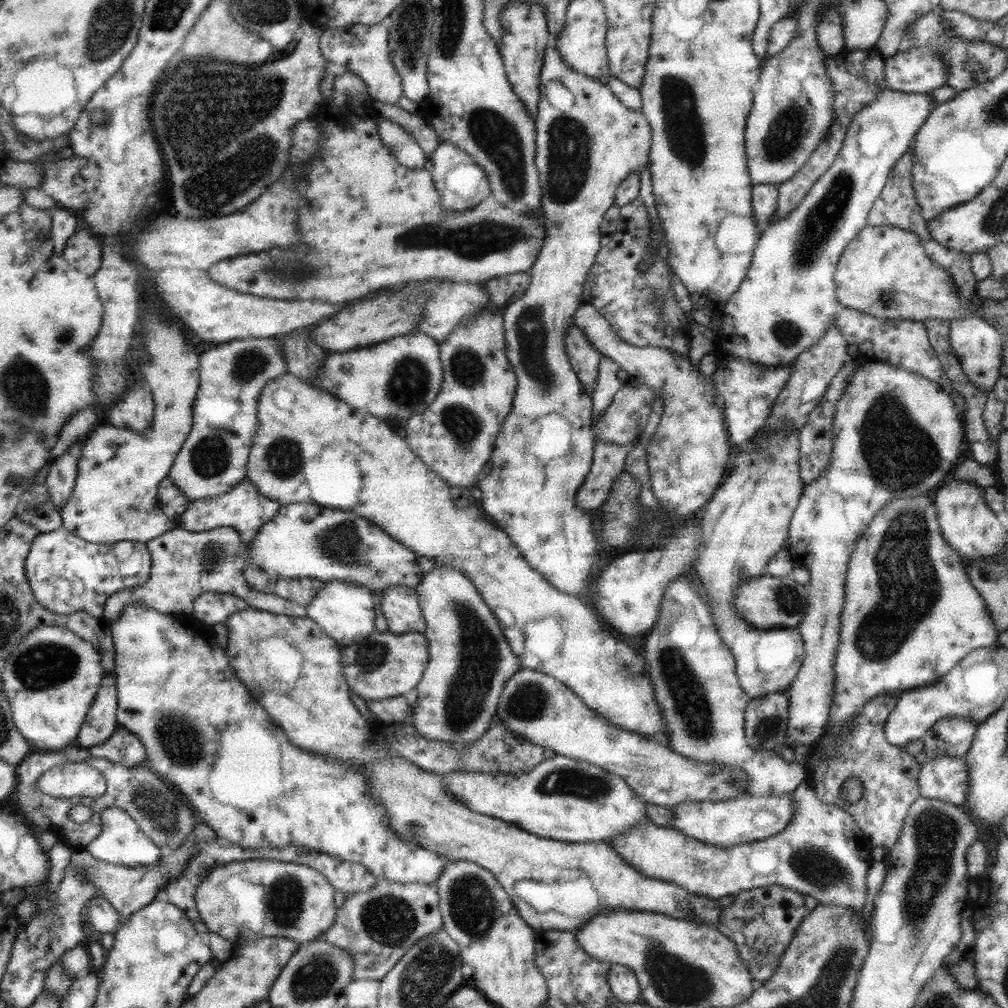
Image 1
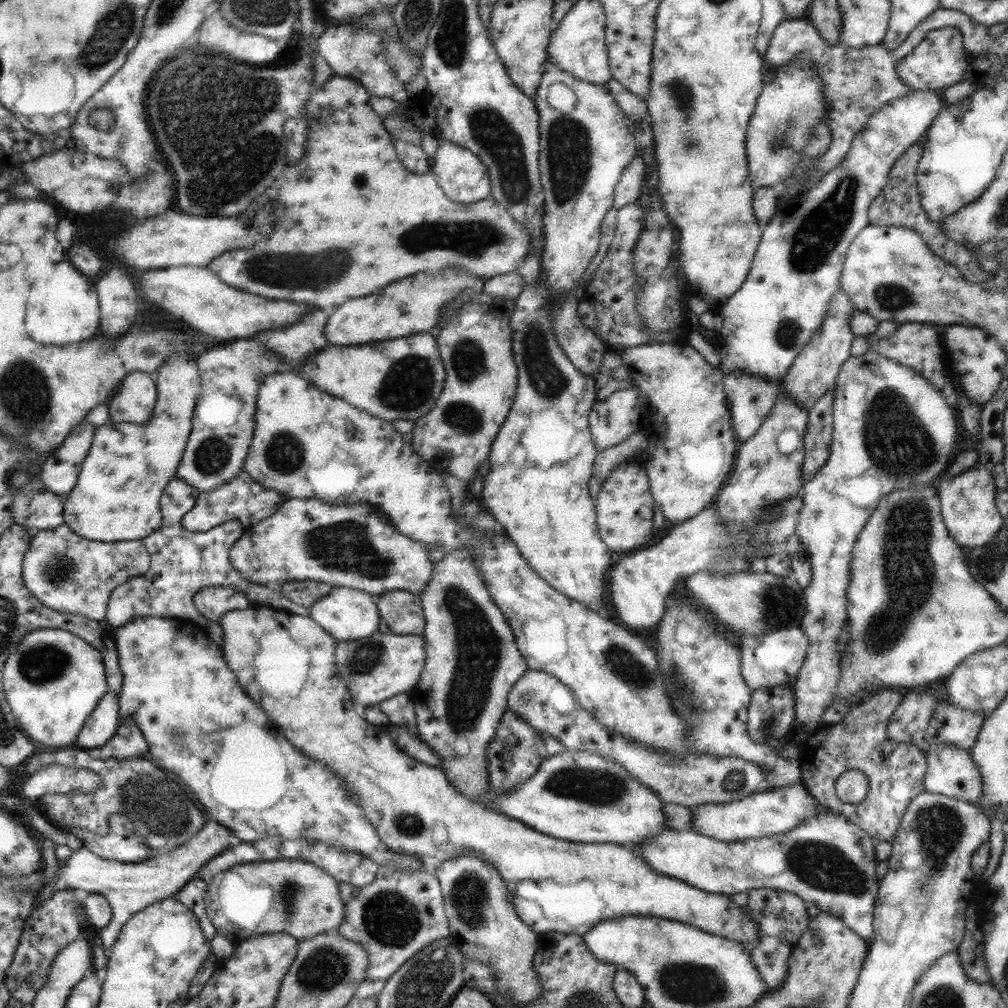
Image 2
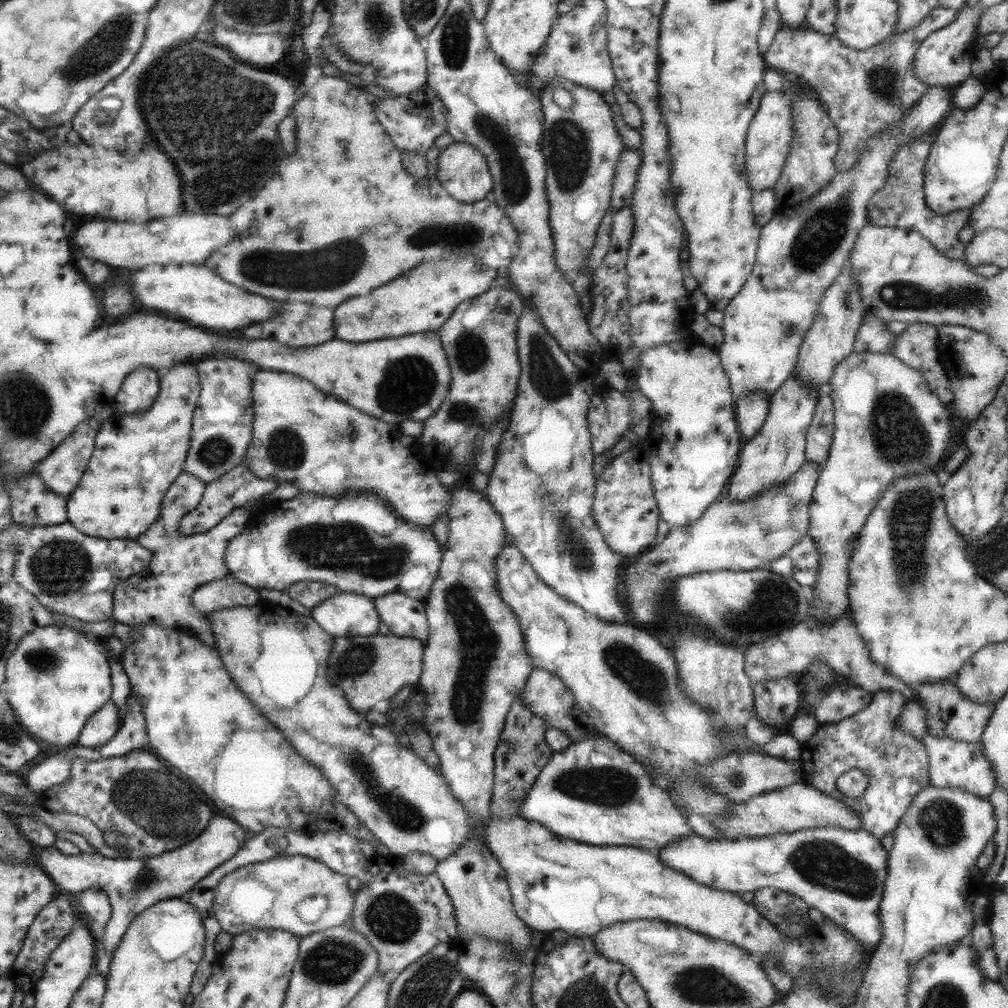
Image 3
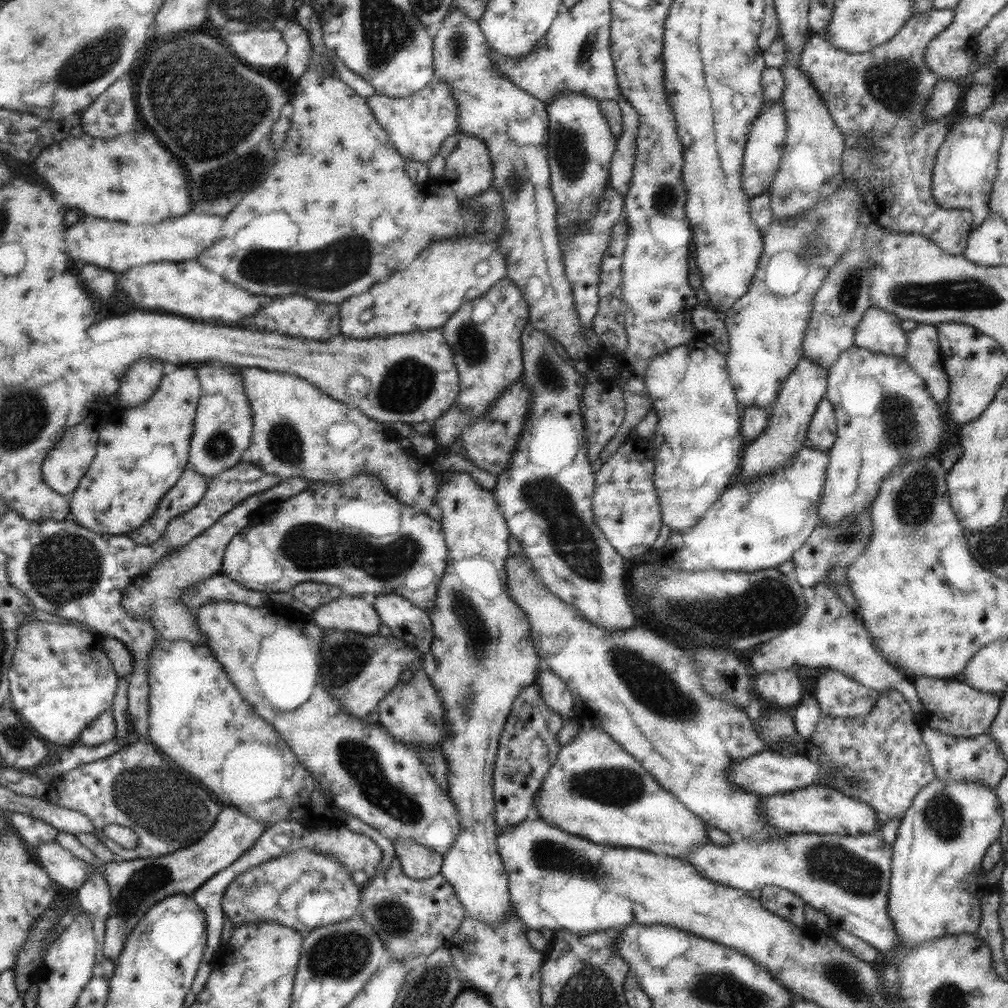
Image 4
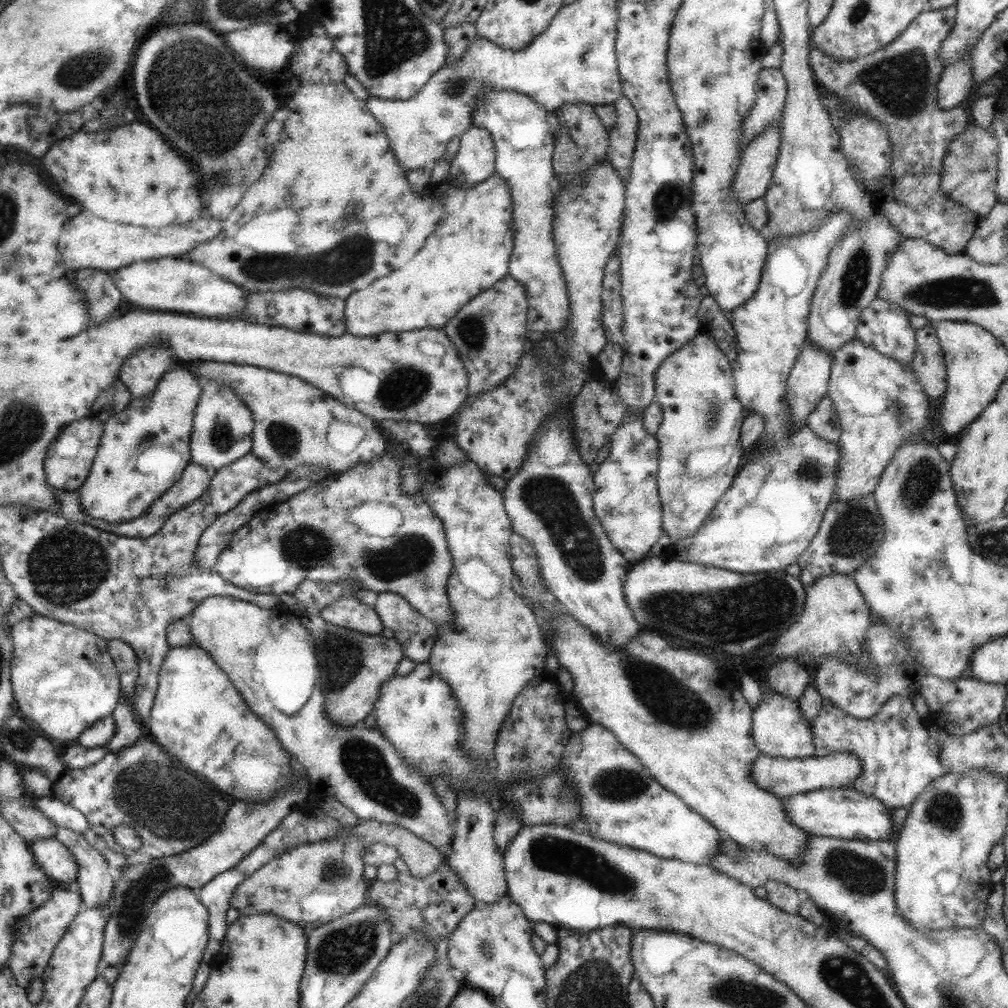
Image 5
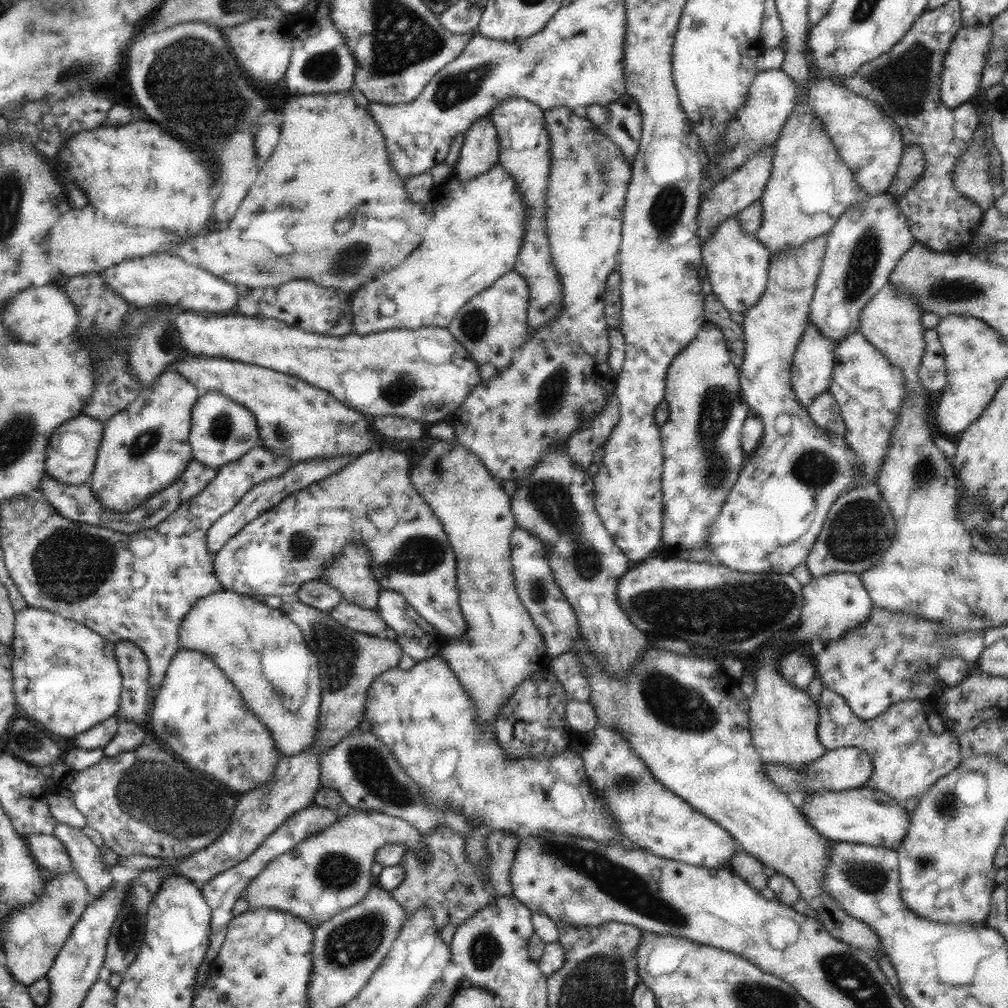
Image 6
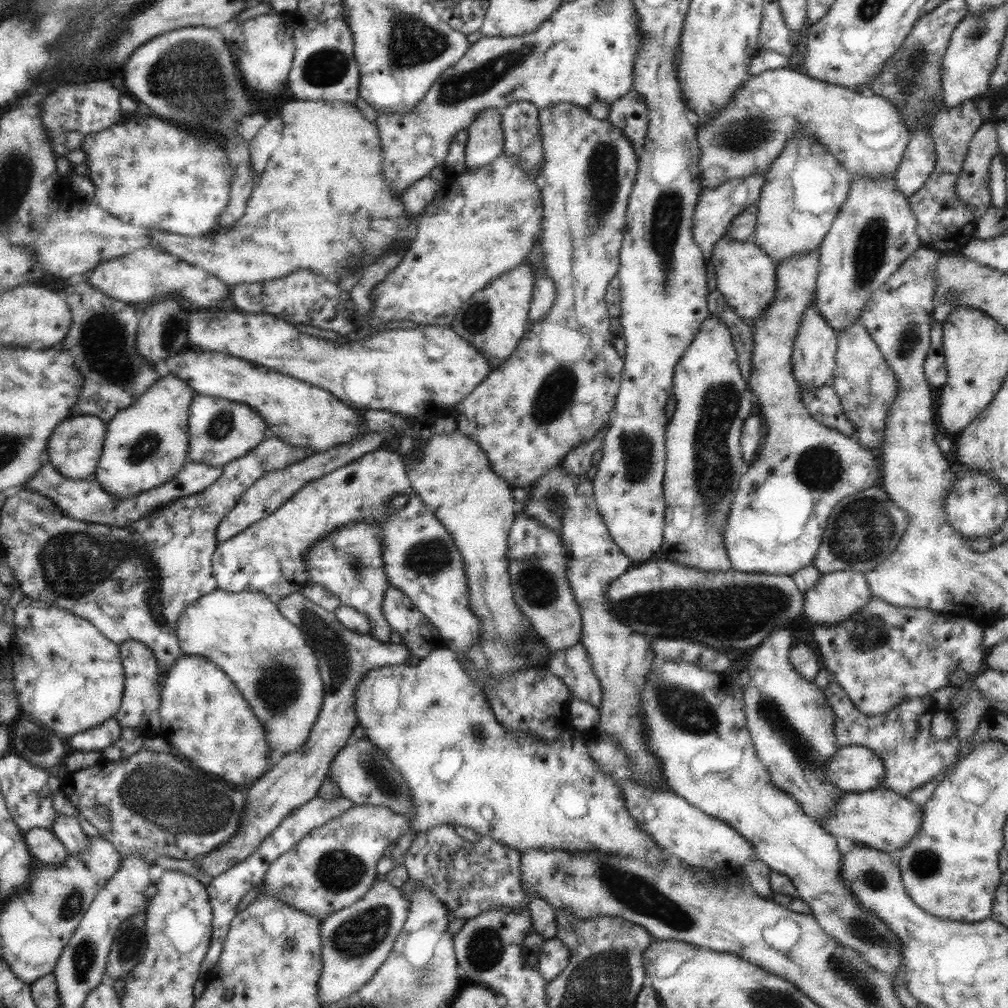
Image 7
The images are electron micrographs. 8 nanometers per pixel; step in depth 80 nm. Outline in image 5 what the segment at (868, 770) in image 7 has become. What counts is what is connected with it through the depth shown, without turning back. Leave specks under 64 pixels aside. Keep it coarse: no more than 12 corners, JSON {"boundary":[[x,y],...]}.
{"boundary":[[852,753],[786,760],[760,754],[752,780],[784,799],[848,787]]}

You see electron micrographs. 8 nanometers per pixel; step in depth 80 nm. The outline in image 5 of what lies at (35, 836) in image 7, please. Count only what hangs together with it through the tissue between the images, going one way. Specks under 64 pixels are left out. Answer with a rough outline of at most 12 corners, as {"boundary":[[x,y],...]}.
{"boundary":[[55,838],[29,844],[54,882],[77,880],[74,855]]}

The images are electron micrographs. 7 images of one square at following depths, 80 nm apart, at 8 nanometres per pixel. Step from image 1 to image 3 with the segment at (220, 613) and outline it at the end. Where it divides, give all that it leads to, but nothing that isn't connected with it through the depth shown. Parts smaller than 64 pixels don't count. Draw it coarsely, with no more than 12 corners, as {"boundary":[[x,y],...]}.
{"boundary":[[234,578],[196,588],[191,601],[202,614],[250,607],[263,600]]}

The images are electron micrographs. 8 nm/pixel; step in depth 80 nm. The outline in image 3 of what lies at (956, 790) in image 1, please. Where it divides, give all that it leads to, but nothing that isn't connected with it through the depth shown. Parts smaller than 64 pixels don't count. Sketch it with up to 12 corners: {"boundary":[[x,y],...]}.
{"boundary":[[922,740],[928,782],[989,798],[996,788],[981,742]]}

